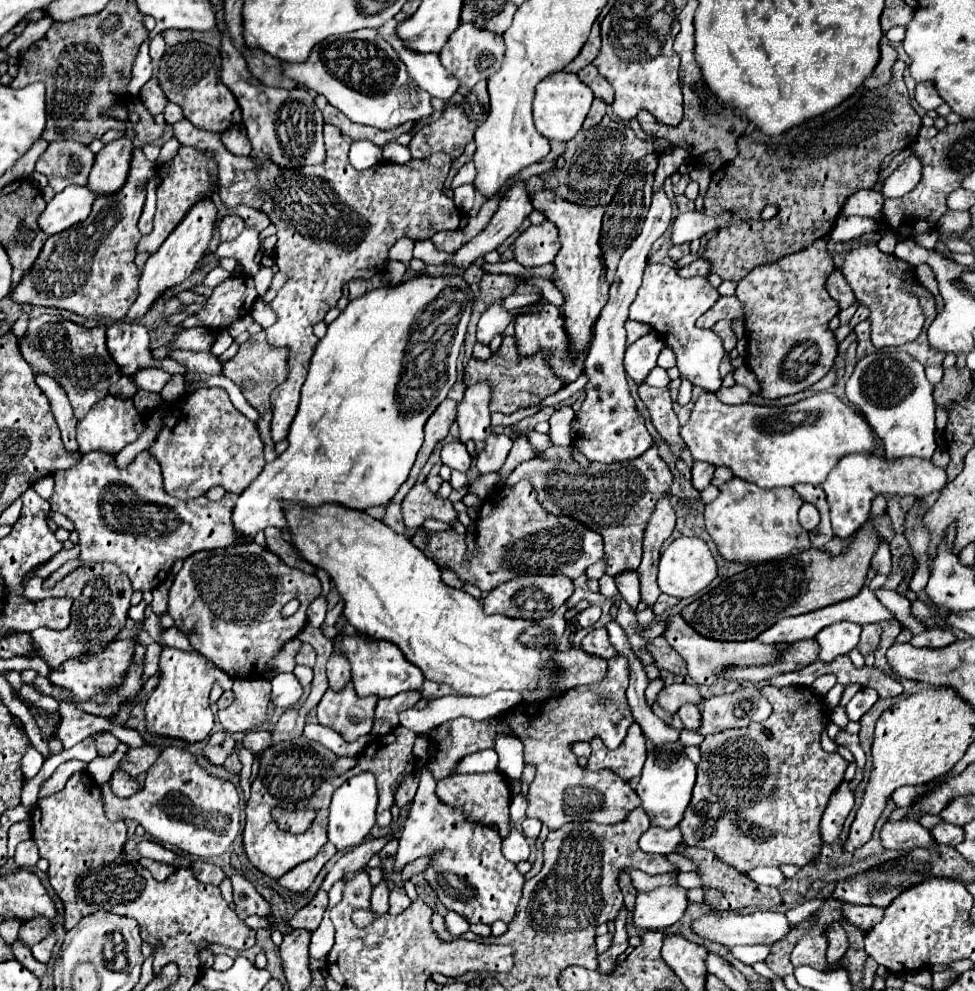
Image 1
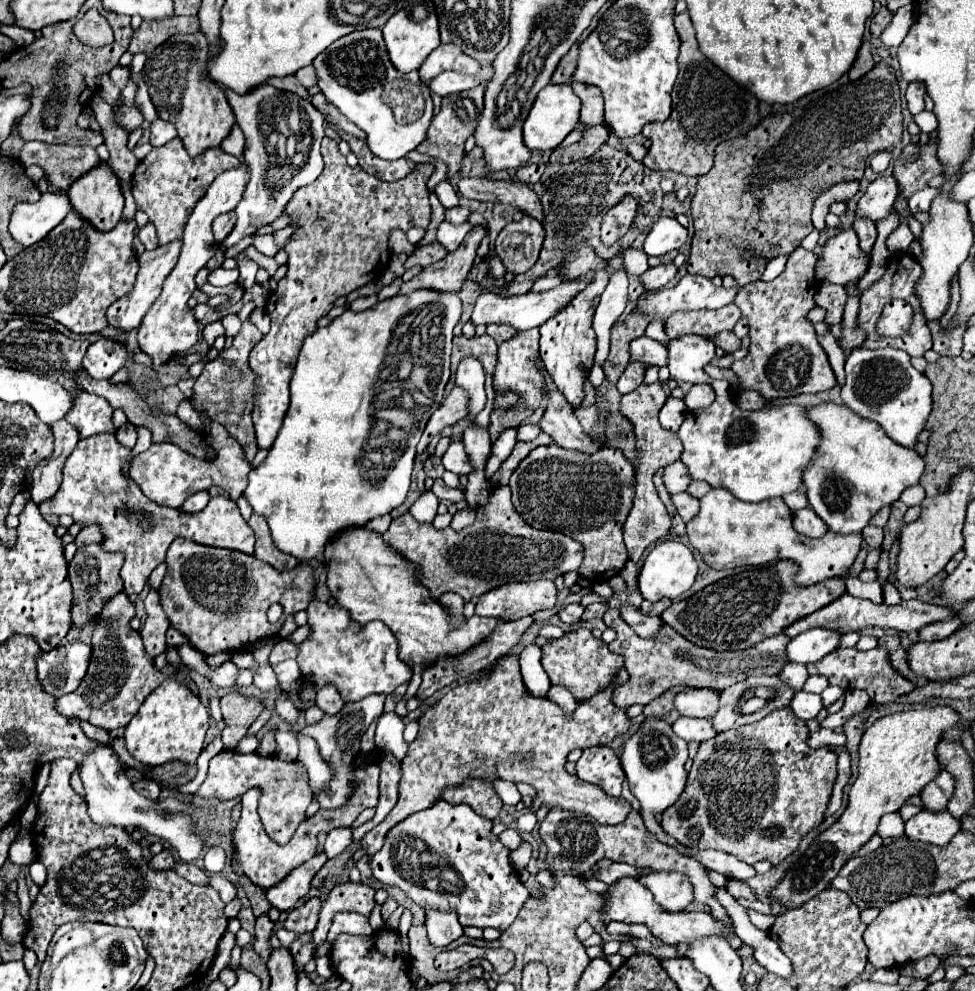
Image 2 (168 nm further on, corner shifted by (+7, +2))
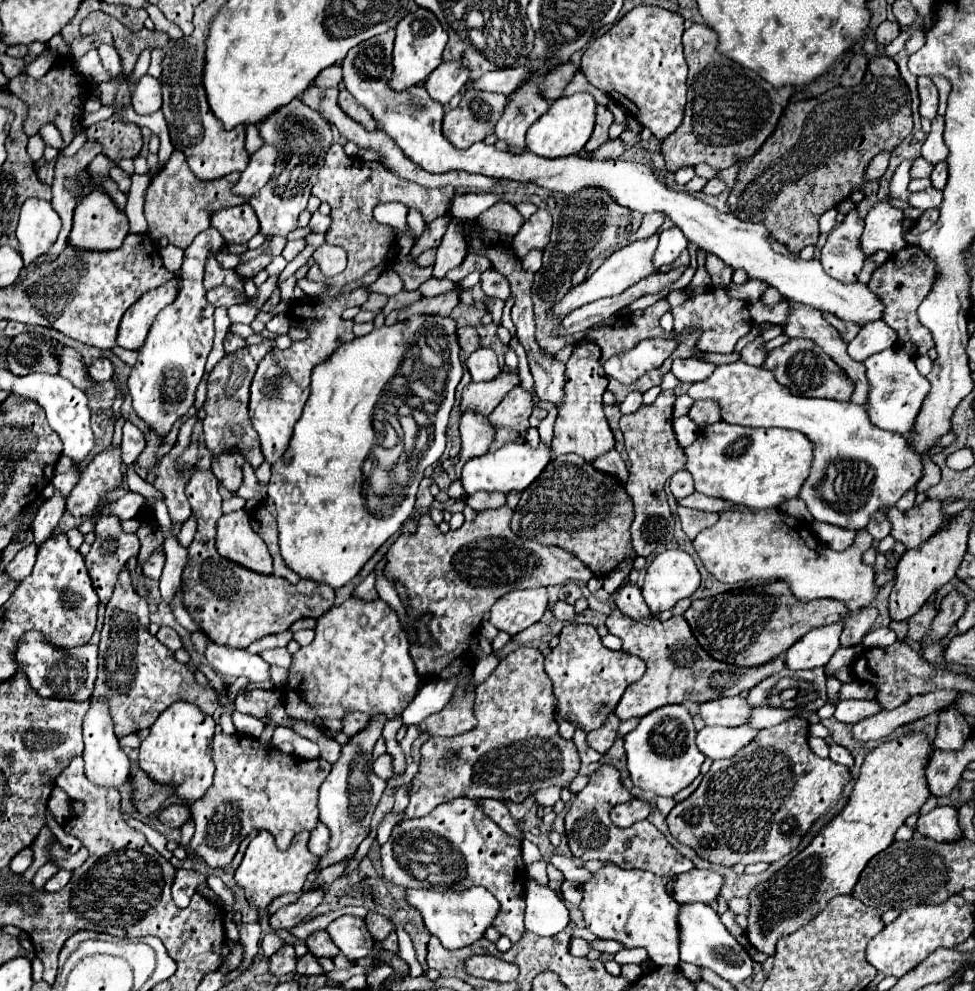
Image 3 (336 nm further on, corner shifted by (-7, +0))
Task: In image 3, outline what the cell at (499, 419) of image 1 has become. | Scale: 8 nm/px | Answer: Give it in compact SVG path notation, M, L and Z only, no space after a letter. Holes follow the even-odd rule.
M516 385L488 417L496 429L496 439L490 451L504 447L506 443L524 443L524 435L530 427L529 418L534 408L532 393Z

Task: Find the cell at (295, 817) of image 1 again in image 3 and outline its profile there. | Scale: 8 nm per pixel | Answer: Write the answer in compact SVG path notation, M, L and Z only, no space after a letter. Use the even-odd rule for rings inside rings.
M216 733L212 741L214 749L214 763L216 763L216 775L212 787L192 805L192 817L196 823L196 833L190 841L190 847L196 855L200 855L210 867L226 867L236 851L242 839L256 831L256 829L270 829L270 833L276 837L276 845L286 851L292 845L292 839L300 831L312 831L318 823L318 787L330 773L330 763L326 759L300 759L298 755L286 755L280 749L272 745L260 745L250 735L224 735ZM226 737L246 737L246 739L234 739L226 747Z

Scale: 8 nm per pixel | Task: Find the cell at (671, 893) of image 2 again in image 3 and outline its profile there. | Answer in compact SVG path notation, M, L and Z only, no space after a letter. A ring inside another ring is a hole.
M692 869L672 877L666 885L666 891L678 903L712 903L718 897L724 879L716 871Z

